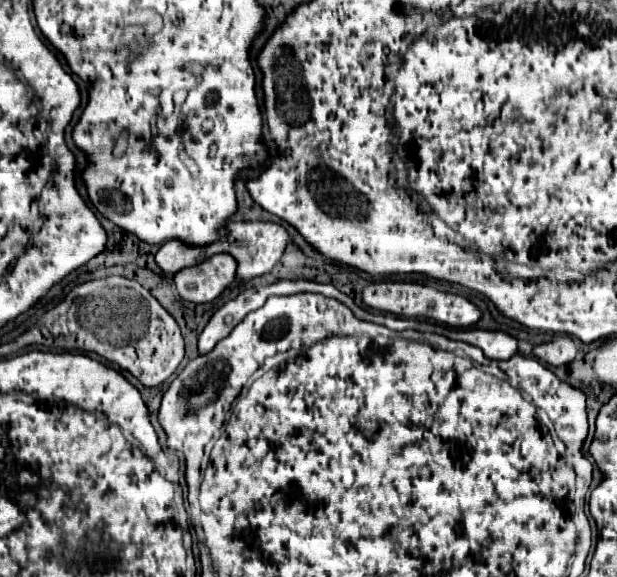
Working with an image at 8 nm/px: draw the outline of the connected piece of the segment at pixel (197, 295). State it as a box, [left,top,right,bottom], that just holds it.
[174,253,236,303]

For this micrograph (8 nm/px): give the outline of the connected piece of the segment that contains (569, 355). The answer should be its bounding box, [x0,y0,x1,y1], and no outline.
[532,335,578,367]

